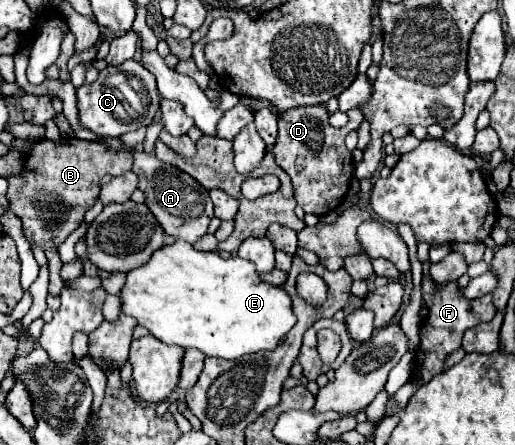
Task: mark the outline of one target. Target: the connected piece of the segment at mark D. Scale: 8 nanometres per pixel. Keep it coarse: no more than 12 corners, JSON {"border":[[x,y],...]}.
{"border":[[326,105],[278,113],[276,163],[306,213],[334,211],[354,179],[344,137],[364,121]]}

